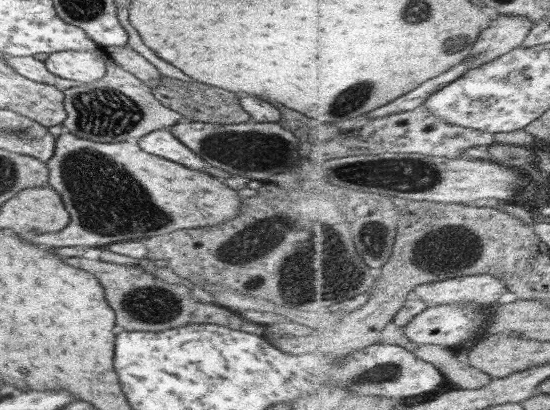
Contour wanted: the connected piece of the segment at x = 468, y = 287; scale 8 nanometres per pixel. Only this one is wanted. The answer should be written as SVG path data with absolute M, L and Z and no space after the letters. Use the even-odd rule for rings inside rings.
M485 274L421 284L414 289L414 297L433 306L468 301L492 305L510 290L503 279Z

